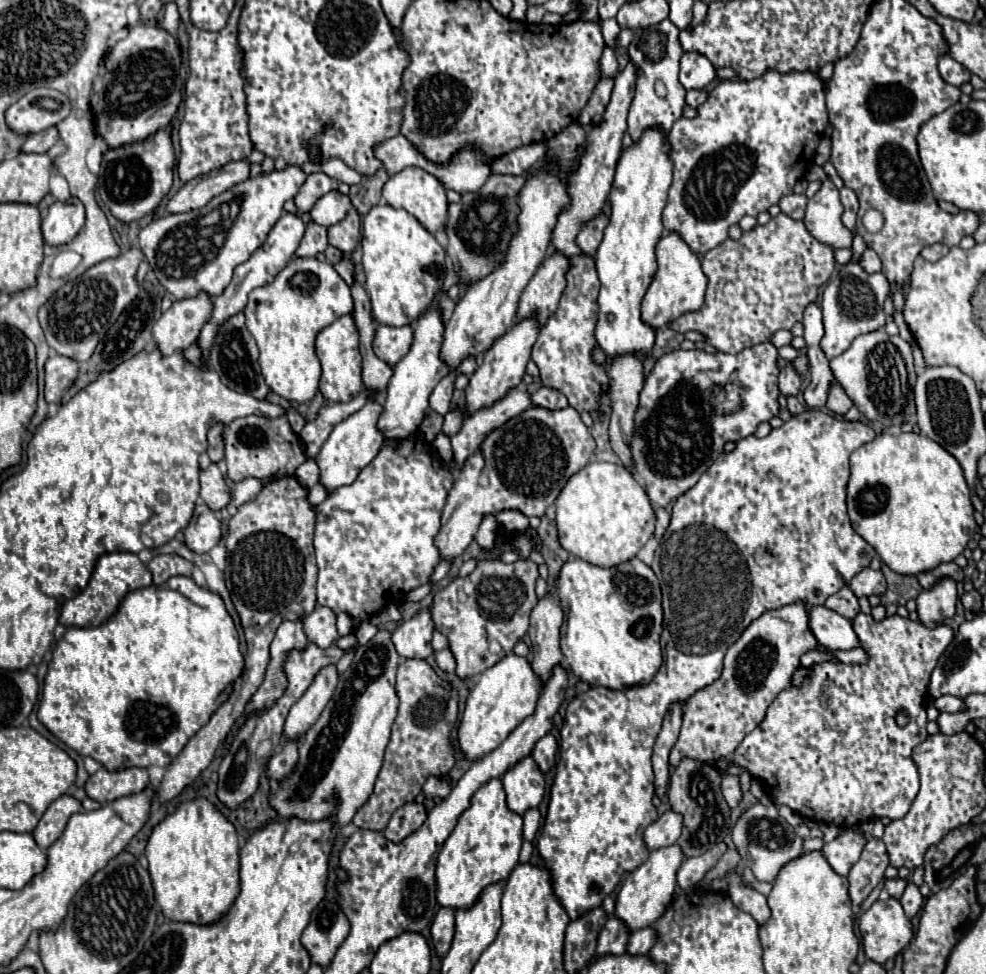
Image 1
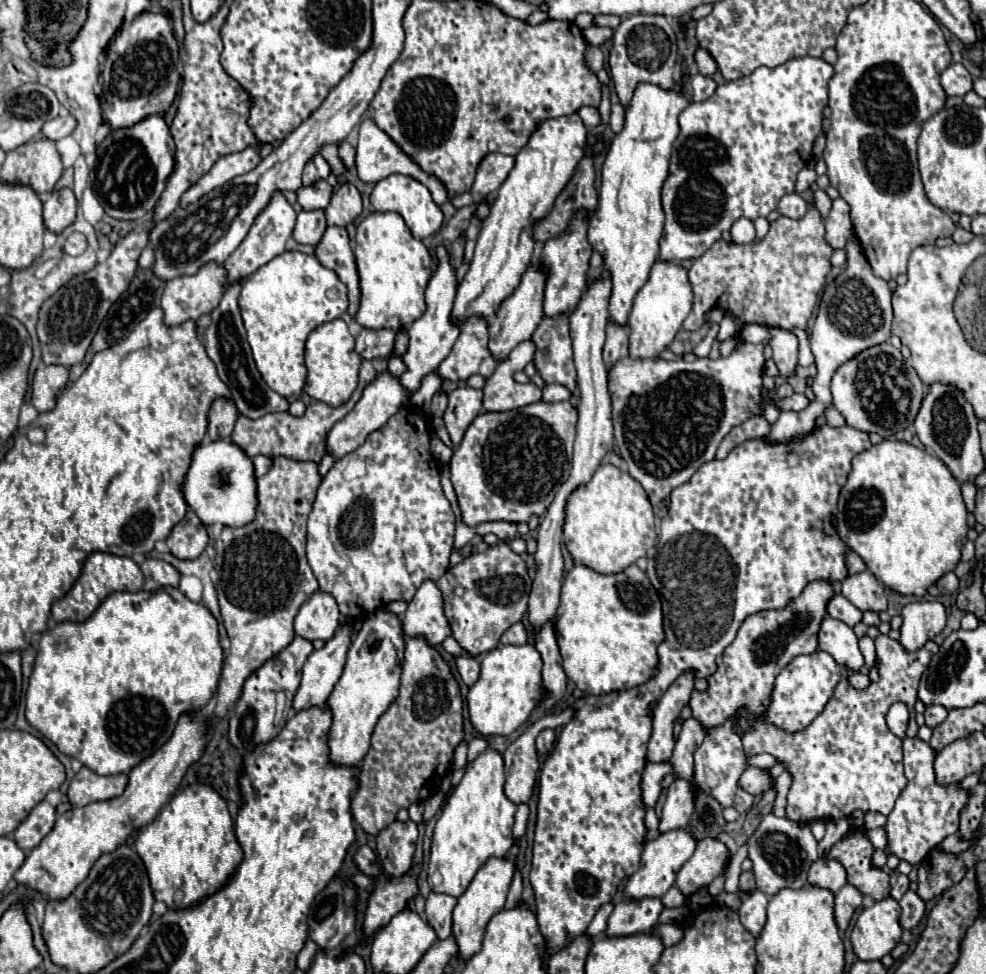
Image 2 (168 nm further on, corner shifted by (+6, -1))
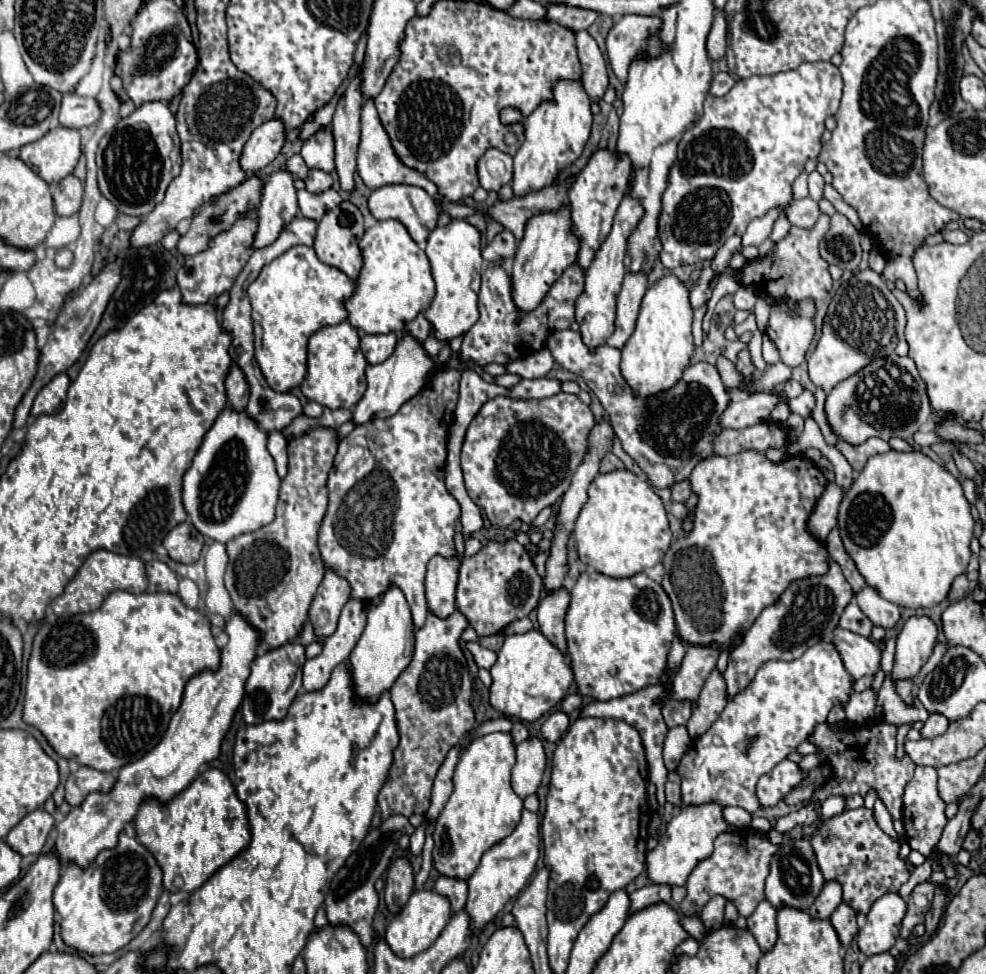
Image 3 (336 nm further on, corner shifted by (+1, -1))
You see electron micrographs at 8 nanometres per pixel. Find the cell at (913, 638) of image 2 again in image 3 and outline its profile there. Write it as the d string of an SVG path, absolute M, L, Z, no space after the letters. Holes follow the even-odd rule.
M910 617L896 639L892 681L912 679L928 661L936 645L936 625L928 617Z

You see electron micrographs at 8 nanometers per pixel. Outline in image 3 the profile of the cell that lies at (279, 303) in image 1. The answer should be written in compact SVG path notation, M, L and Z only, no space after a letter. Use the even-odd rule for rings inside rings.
M296 245L264 265L258 279L248 287L248 297L252 301L254 357L272 389L290 391L304 381L310 335L322 325L338 325L348 317L344 301L352 291L354 283L340 269L322 263L308 245Z

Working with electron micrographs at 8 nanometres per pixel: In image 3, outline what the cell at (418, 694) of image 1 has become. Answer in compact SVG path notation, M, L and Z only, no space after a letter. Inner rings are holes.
M430 611L424 627L416 631L414 657L410 665L400 673L390 689L396 707L400 745L394 751L388 783L378 795L382 819L390 815L424 815L430 807L430 791L438 767L446 759L450 747L454 747L462 735L474 727L474 711L470 705L472 681L466 657L460 649L460 635L468 627L468 619L460 611L454 611L446 619Z

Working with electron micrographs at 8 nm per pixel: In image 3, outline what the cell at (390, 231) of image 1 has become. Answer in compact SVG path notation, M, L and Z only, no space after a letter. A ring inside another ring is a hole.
M388 219L388 221L378 221L374 227L370 227L364 237L360 239L360 253L362 253L362 269L356 279L356 289L354 293L346 299L346 311L348 311L348 321L364 331L364 333L402 333L404 327L416 319L420 311L426 311L432 297L434 297L434 279L430 273L430 261L422 249L412 241L408 231L400 221Z

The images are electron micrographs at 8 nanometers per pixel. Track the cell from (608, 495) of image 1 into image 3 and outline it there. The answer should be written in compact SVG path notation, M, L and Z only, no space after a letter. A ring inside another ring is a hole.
M626 469L598 473L588 487L588 501L574 523L580 559L608 577L632 577L662 561L672 543L662 499L644 477Z

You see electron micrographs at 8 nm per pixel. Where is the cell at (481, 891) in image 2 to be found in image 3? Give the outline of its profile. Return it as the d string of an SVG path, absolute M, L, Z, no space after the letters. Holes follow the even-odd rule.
M524 809L522 819L516 825L516 829L500 839L496 845L492 845L484 855L472 877L468 879L468 901L466 911L472 917L472 931L484 929L502 909L504 903L508 903L512 897L520 893L520 889L528 883L528 879L534 873L534 867L540 857L540 823L538 815Z

